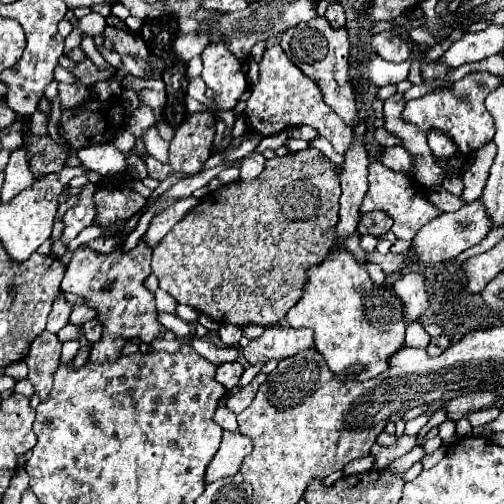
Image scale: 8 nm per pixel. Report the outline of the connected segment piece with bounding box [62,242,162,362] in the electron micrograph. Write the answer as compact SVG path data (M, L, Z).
M140 242L132 252L116 250L112 254L96 254L88 248L78 248L66 266L62 280L62 292L72 292L86 298L86 304L98 310L98 320L104 324L102 338L92 346L90 362L114 362L126 340L140 338L150 344L160 334L160 322L156 320L154 294L144 288L144 280L150 274L152 250L146 242Z

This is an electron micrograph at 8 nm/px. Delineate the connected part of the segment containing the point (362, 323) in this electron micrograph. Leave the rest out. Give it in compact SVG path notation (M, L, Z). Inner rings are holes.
M346 248L330 250L330 254L308 272L304 294L286 314L292 328L312 328L316 350L324 356L332 372L342 372L354 362L366 366L364 372L350 376L368 380L386 370L386 360L404 346L402 302L394 290L380 290L370 280L366 268Z

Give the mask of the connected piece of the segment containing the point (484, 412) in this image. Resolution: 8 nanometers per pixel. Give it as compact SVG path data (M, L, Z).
M490 406L490 408L482 408L482 410L478 410L478 412L468 414L468 420L470 420L470 424L472 424L472 426L484 426L484 424L488 424L488 422L496 420L496 418L498 418L498 414L500 414L500 408Z

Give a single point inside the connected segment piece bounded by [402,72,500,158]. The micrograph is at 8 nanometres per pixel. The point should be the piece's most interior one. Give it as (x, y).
(458, 110)

